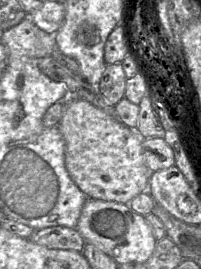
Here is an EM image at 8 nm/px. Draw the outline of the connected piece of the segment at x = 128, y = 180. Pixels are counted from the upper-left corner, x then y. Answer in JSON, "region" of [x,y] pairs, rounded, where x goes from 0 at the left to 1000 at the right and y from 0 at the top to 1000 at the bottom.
{"region":[[[338,364],[289,480],[323,520],[328,625],[438,740],[642,755],[731,710],[751,636],[716,587],[706,524],[677,480],[617,465],[438,375]]]}

